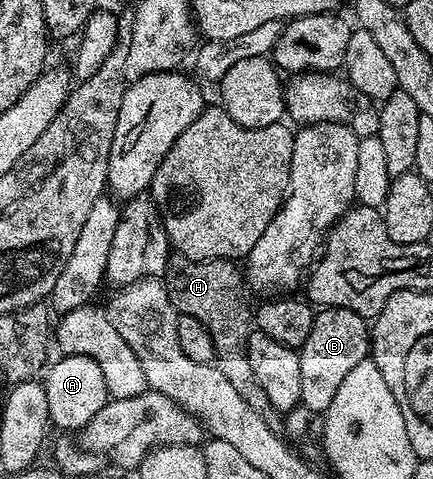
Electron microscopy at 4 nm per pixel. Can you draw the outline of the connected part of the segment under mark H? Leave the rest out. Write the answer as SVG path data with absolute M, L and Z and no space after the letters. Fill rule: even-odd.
M173 253L168 260L168 269L162 275L162 281L168 288L172 306L180 314L194 316L194 320L202 320L214 340L216 356L214 365L226 376L229 384L236 389L238 396L268 420L268 425L276 428L281 425L281 415L266 400L266 392L262 392L262 384L258 384L254 376L254 368L250 368L248 359L248 338L254 333L254 314L244 303L245 283L242 274L235 270L231 261L215 258L213 262L195 262L186 256Z

